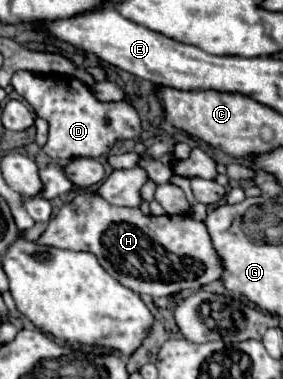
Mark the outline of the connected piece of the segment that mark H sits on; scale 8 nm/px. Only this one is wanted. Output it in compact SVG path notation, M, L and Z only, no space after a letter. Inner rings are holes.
M96 192L78 194L72 202L64 204L36 244L92 252L112 278L136 294L148 294L152 298L210 284L222 272L204 222L188 214L146 216L140 208L112 206Z

